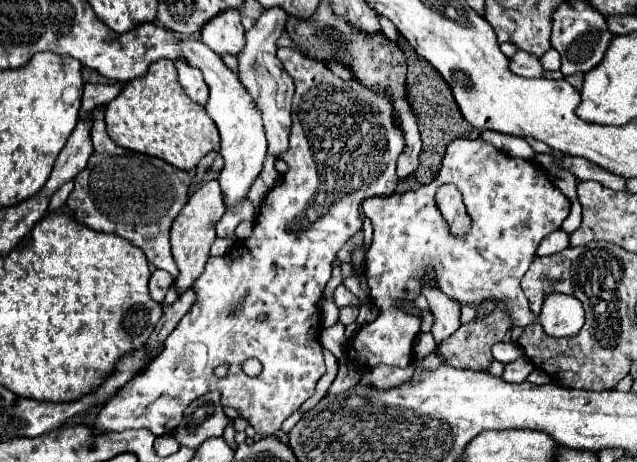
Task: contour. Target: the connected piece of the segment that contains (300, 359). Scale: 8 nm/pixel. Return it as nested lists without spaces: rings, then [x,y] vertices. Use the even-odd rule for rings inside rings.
[[[280,47],[278,59],[296,85],[290,147],[282,155],[288,163],[288,171],[282,175],[280,185],[272,187],[264,197],[252,235],[240,241],[242,249],[228,249],[226,255],[208,259],[204,273],[192,285],[196,301],[164,341],[164,351],[144,369],[144,375],[140,373],[104,403],[92,425],[98,435],[126,429],[148,429],[156,437],[168,435],[180,425],[186,407],[194,399],[218,389],[224,407],[236,409],[258,435],[270,437],[280,431],[284,419],[300,409],[300,405],[314,393],[318,379],[326,373],[322,345],[318,341],[318,303],[330,279],[336,253],[362,227],[360,203],[368,197],[388,197],[394,193],[398,183],[396,159],[404,149],[404,133],[394,119],[396,113],[386,91],[376,93],[356,79],[342,81],[328,71],[324,63],[308,59],[296,49]],[[344,153],[348,153],[348,173],[334,173],[334,167]],[[260,313],[268,315],[264,323],[258,321]],[[248,357],[256,357],[262,363],[262,373],[258,377],[248,377],[240,369],[240,363]],[[220,363],[230,365],[224,379],[214,375],[214,369]]]

